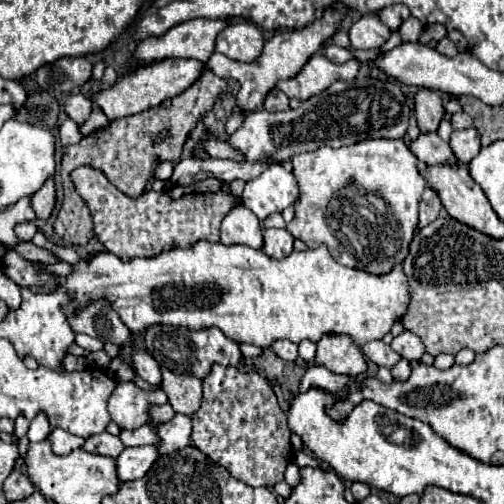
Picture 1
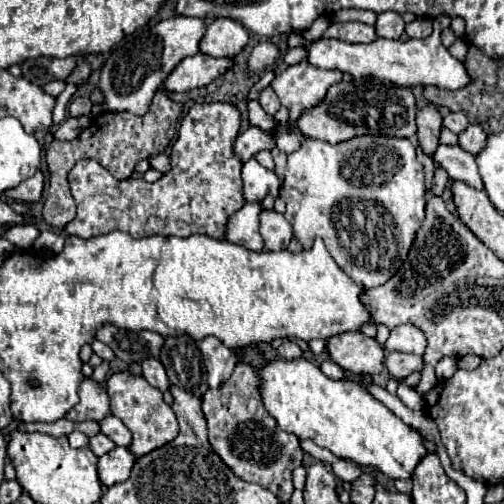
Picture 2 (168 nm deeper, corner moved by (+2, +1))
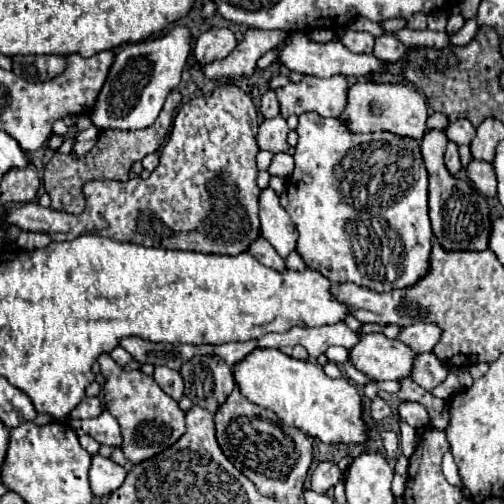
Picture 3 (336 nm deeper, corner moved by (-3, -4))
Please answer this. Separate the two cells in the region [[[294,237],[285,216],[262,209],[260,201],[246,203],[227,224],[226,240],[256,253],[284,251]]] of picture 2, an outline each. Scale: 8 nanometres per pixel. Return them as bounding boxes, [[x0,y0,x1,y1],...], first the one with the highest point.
[[226,201,264,251],[259,209,295,252]]

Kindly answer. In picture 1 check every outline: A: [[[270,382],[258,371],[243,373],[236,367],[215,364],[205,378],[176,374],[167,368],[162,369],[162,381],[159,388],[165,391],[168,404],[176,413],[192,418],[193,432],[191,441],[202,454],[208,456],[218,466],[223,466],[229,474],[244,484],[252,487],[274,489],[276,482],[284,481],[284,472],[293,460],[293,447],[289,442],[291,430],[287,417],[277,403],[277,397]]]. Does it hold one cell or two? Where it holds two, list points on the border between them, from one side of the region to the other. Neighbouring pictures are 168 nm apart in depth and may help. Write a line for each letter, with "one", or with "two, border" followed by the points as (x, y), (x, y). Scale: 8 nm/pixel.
A: two, border (202, 379), (201, 400), (197, 409), (190, 416)

